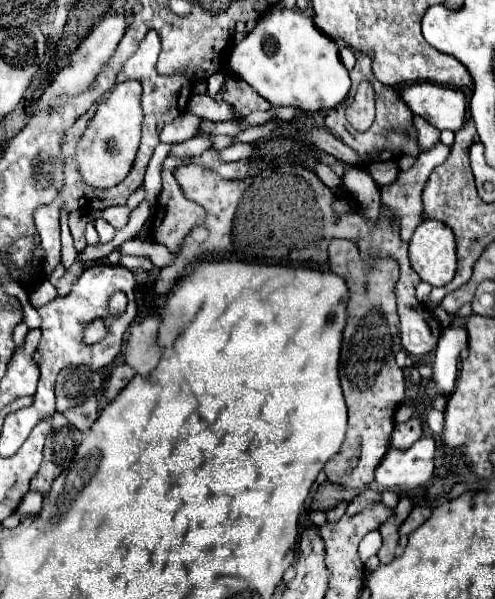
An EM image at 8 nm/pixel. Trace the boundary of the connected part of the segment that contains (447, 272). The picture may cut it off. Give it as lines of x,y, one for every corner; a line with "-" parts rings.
434,219
416,227
410,239
410,263
422,281
432,287
448,285
456,275
456,239
452,229

